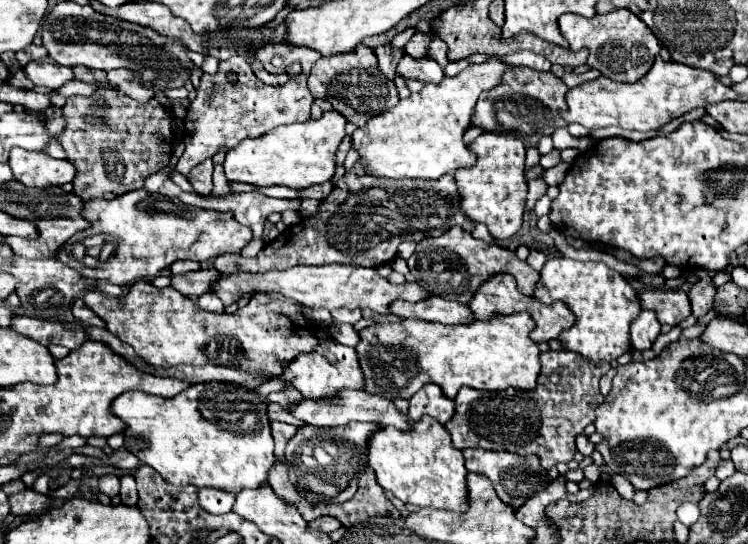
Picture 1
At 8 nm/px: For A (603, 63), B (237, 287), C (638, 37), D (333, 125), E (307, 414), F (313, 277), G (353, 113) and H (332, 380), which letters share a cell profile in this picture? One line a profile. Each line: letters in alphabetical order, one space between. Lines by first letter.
A C
B F
D
E
G
H

